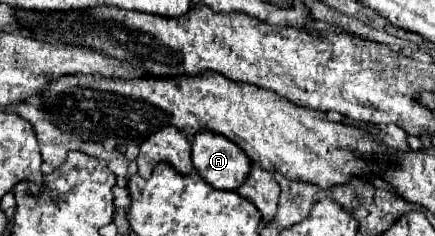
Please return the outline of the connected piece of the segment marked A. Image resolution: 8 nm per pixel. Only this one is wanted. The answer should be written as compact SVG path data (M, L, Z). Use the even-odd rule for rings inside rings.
M198 132L192 142L192 162L200 178L216 190L236 192L248 172L250 158L224 136L214 136L212 132Z

